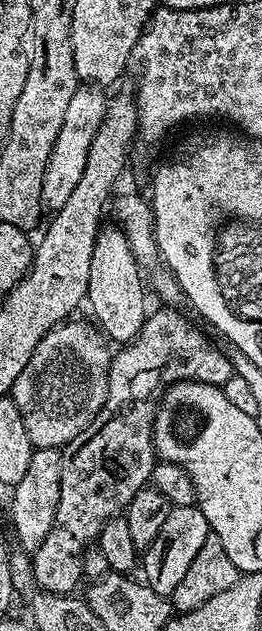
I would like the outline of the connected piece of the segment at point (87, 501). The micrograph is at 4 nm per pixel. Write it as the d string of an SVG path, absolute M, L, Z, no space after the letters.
M159 307L145 319L141 331L132 341L122 346L120 353L111 358L109 367L109 387L101 411L86 427L78 433L61 452L61 499L57 499L57 515L45 543L37 547L31 557L33 575L40 588L49 594L62 594L64 591L75 591L83 576L83 553L92 548L99 540L101 527L109 519L120 516L126 510L132 495L150 482L151 472L157 463L155 444L153 443L153 423L159 409L159 399L163 390L176 381L200 381L210 385L222 386L233 376L231 360L226 352L211 341L190 321L182 317L175 307Z

